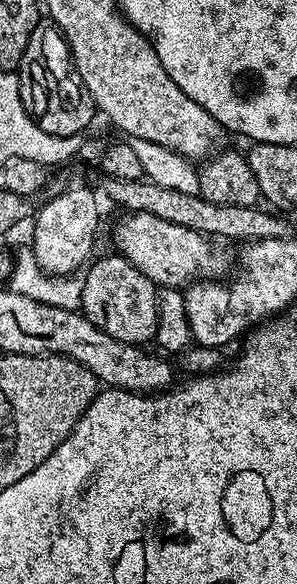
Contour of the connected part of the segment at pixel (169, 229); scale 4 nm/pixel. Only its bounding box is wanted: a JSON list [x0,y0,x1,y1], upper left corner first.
[115,211,234,288]

